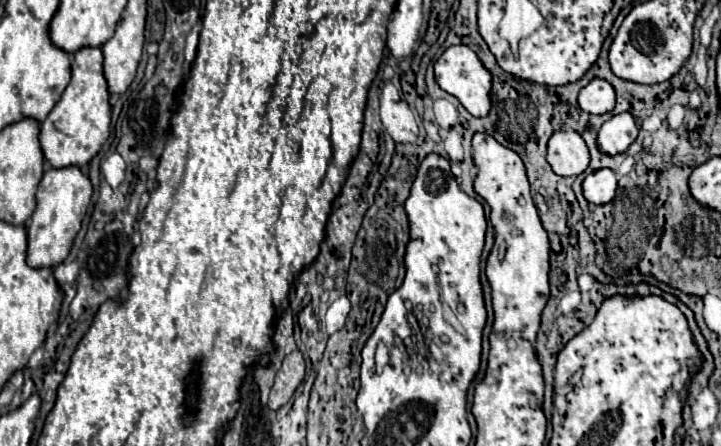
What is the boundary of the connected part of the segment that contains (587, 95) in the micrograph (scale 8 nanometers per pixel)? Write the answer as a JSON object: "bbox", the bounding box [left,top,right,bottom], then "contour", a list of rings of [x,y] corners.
{"bbox":[579,78,615,114],"contour":[[[593,78],[579,92],[579,106],[589,114],[605,114],[615,108],[615,90],[603,78]]]}

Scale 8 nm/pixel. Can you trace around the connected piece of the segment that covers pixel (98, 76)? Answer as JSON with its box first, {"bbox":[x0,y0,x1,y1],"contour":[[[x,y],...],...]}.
{"bbox":[39,48,111,166],"contour":[[[81,48],[71,60],[71,80],[61,100],[41,122],[39,142],[45,160],[51,166],[87,166],[109,138],[109,122],[111,106],[103,76],[103,54],[99,48]]]}

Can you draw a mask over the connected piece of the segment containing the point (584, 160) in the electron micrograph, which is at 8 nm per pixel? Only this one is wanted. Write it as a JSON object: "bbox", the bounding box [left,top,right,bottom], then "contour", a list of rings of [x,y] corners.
{"bbox":[547,130,589,176],"contour":[[[557,130],[547,144],[547,162],[559,176],[577,176],[589,166],[589,150],[575,130]]]}

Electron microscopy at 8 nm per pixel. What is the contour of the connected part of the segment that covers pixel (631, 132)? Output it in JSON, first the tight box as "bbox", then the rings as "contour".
{"bbox":[597,112,639,156],"contour":[[[629,112],[615,114],[601,126],[597,144],[599,144],[601,152],[605,152],[605,154],[611,154],[611,156],[621,154],[637,138],[637,132],[639,132],[639,128]]]}

